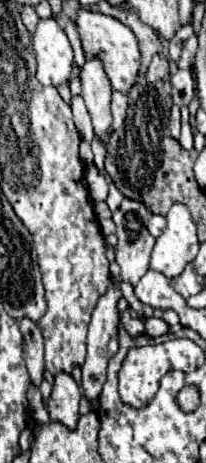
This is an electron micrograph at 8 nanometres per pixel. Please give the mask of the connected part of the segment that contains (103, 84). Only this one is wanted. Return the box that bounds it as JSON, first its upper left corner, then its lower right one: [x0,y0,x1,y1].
[80,57,112,135]

